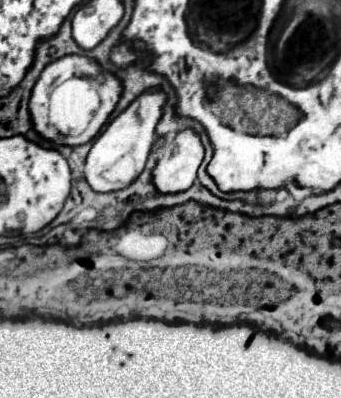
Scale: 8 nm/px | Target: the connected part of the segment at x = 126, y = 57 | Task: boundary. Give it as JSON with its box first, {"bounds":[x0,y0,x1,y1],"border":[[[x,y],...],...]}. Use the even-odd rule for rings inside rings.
{"bounds":[111,43,135,67],"border":[[[123,43],[123,45],[119,45],[119,47],[113,49],[111,61],[113,61],[115,65],[119,65],[119,67],[127,67],[127,65],[131,65],[131,63],[135,61],[135,55],[129,51],[127,43]]]}

